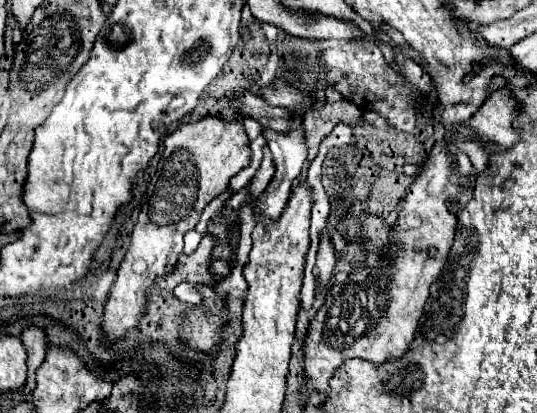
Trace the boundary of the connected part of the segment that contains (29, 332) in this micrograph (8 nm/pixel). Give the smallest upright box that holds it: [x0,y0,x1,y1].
[19,326,45,394]

